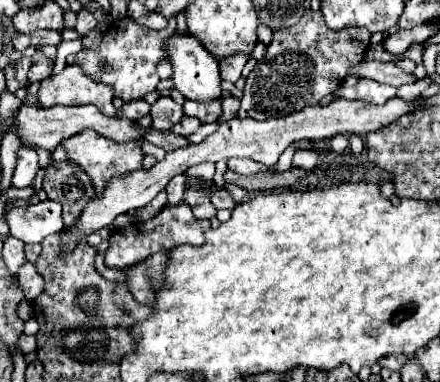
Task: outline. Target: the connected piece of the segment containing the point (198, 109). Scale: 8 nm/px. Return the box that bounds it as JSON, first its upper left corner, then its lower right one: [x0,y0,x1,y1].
[183,100,221,122]

